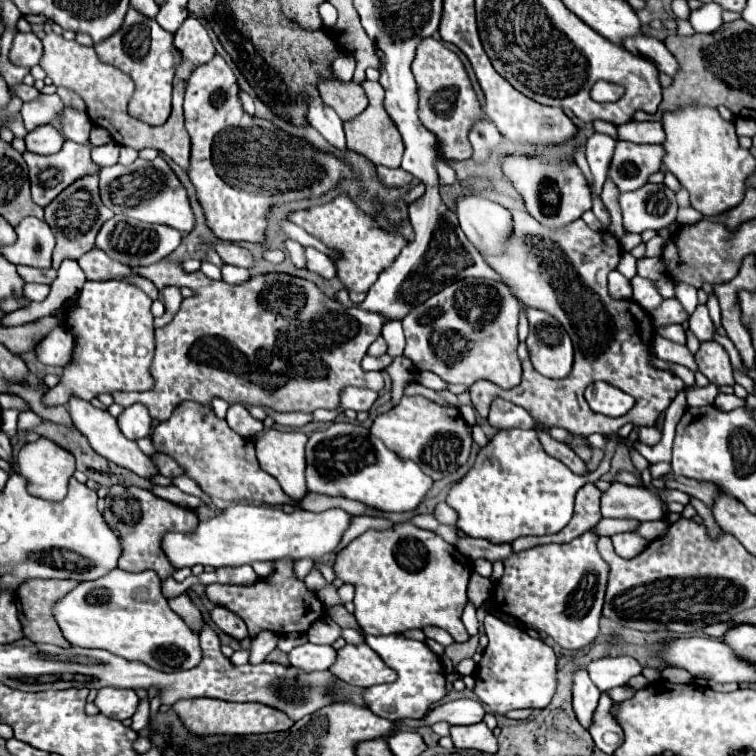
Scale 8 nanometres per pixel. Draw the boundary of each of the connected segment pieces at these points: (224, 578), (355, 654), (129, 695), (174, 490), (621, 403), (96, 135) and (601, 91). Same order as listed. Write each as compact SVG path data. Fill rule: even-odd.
M251 565L215 569L215 575L217 575L217 583L221 583L221 585L241 585L241 587L249 587L249 585L255 585L259 581L259 577L257 577L257 573L253 571Z
M365 643L341 647L331 673L357 687L373 687L379 683L393 683L397 679L397 673L393 673L393 669L389 669Z
M105 687L99 691L95 705L99 707L99 711L107 717L125 721L129 717L133 717L137 705L139 705L139 697L133 689L115 689L115 687Z
M171 484L169 486L152 485L151 491L161 497L162 499L167 499L172 503L181 505L182 507L187 507L190 509L196 509L199 506L203 506L204 503L197 497L188 495L182 492L178 487Z
M597 381L597 383L589 385L585 389L585 399L593 411L609 415L609 417L619 417L619 415L627 413L635 403L635 399L631 395L623 393L621 389L609 385L605 381Z
M93 125L90 132L90 143L93 147L102 146L112 141L110 133L103 127Z
M597 81L591 89L591 97L599 103L605 103L605 101L617 101L619 97L623 95L623 89L613 85L613 83L607 83L607 81Z

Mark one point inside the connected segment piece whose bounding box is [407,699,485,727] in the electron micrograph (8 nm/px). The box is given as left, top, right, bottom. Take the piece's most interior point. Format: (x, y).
(463, 711)

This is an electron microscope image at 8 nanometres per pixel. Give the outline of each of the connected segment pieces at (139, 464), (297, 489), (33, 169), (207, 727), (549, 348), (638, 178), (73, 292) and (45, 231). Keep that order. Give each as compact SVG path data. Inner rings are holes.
M69 397L67 409L69 409L69 415L71 415L75 427L87 437L89 445L91 445L99 455L103 455L105 459L113 461L115 465L121 465L121 467L125 467L125 469L141 475L141 477L151 477L151 475L157 473L157 469L155 469L155 465L151 463L151 459L149 459L147 455L143 455L141 449L137 449L137 443L131 441L131 439L127 439L127 437L121 433L121 429L119 429L119 425L117 425L117 419L115 419L109 411L105 411L105 409L95 409L89 401L85 401L85 399L81 399L81 397Z
M267 429L255 445L261 469L273 475L281 489L293 499L301 499L307 493L305 443L307 435L301 431Z
M65 141L65 145L61 147L61 151L53 153L53 155L37 155L37 153L23 153L23 159L29 165L29 181L31 181L31 197L37 205L47 207L67 185L71 185L75 179L87 175L87 173L95 173L99 171L99 167L91 161L89 157L91 147L87 145L79 145L73 141Z
M187 699L173 705L175 713L181 717L181 723L199 737L207 735L257 735L271 731L287 731L293 721L277 709L271 709L261 703L225 703L221 699Z
M527 307L527 349L535 369L549 379L565 379L573 365L573 345L565 329L547 313Z
M617 141L609 177L615 181L621 193L639 189L653 173L661 169L663 157L663 145L633 145L631 141Z
M65 259L57 271L57 279L51 283L51 293L45 301L41 303L31 303L25 309L17 309L13 313L7 313L1 319L1 325L23 325L29 321L35 321L37 317L45 317L45 315L61 315L63 309L67 307L69 301L73 301L83 283L85 283L85 273L79 267L77 261L73 259Z
M25 217L17 227L17 241L5 247L1 253L15 265L31 267L51 267L51 251L55 245L53 231L45 221L37 217Z

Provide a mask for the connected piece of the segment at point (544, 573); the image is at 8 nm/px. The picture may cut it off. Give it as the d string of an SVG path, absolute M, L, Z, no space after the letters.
M587 531L563 545L537 545L533 549L513 553L505 559L503 577L493 585L493 609L547 633L563 649L581 649L593 643L599 635L599 619L609 573L609 567L601 561L595 543L597 535Z

